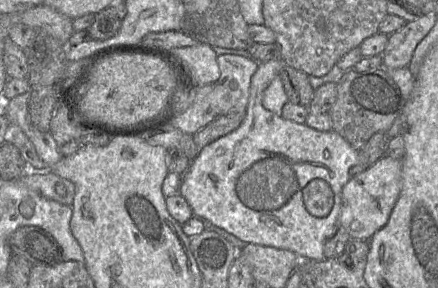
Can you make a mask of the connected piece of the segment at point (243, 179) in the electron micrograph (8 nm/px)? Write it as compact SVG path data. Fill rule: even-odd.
M269 60L261 62L254 73L250 84L250 96L246 109L246 116L241 125L234 131L206 145L200 150L191 165L187 174L183 177L179 188L179 194L182 195L195 216L201 220L207 220L216 227L234 235L241 241L248 244L257 244L279 249L286 249L294 252L299 259L310 259L322 261L324 257L324 244L330 231L338 224L338 217L342 201L342 189L351 178L349 170L353 167L358 159L358 151L355 150L341 135L333 130L323 132L317 131L306 123L298 124L286 120L281 115L274 114L265 109L262 105L263 93L271 81L278 75L283 67L283 60Z

